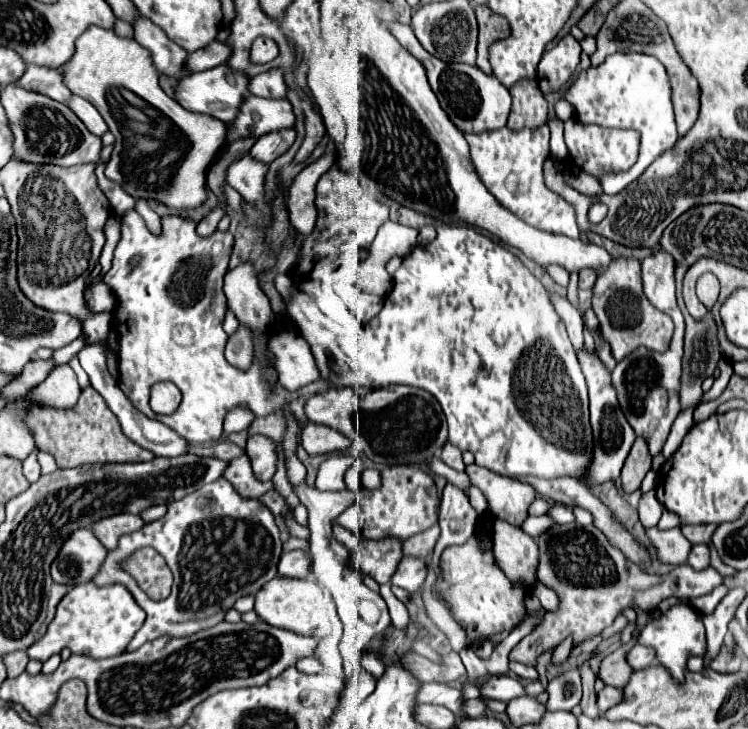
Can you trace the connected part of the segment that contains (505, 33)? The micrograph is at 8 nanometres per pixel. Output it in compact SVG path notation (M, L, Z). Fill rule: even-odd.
M479 5L477 9L477 21L479 21L479 47L477 47L477 65L485 71L491 73L491 65L489 65L489 45L493 41L505 39L509 37L509 21L505 21L505 17L501 17L499 13L493 13L489 9L489 5Z

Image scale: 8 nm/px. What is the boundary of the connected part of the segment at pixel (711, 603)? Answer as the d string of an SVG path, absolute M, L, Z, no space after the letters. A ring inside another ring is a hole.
M719 585L717 589L713 589L711 593L703 595L703 597L697 597L697 599L691 599L689 603L701 611L701 613L713 613L713 609L717 607L717 603L727 595L727 587L725 585Z

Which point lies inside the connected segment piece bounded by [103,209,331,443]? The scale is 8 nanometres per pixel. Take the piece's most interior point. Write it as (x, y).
(169, 318)

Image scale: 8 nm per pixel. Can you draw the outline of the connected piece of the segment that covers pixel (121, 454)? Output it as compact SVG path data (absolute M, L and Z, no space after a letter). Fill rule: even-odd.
M93 387L83 389L79 403L73 409L53 409L51 406L37 405L27 413L26 421L33 431L39 450L51 453L60 469L69 469L85 463L151 461L155 457L153 453L141 449L137 443L123 435L117 417L109 411L103 397Z

